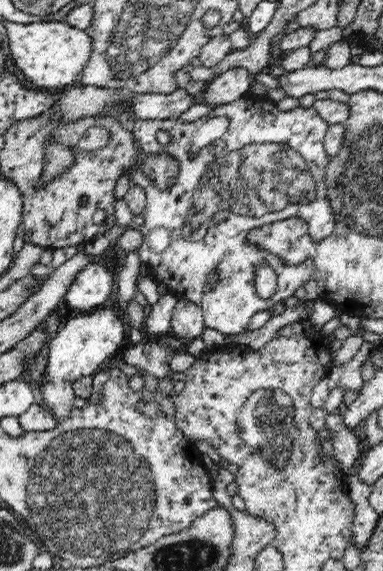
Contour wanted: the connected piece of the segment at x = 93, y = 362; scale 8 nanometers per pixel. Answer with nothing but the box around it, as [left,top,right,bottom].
[36,306,127,422]

